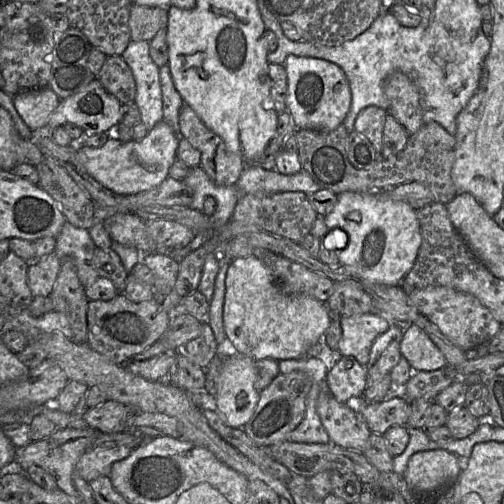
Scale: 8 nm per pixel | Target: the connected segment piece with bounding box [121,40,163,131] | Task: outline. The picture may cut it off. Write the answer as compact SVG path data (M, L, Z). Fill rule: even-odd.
M131 41L121 57L130 67L136 84L134 102L148 131L163 120L159 68L149 54L149 41Z

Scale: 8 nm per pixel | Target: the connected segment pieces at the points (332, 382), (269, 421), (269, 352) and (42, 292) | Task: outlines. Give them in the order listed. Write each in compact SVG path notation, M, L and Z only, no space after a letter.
M342 356L328 370L326 383L338 402L345 403L351 397L362 397L368 386L366 366L362 366L353 356Z
M300 370L288 374L279 373L272 382L259 392L259 399L250 420L243 427L246 435L258 446L268 447L287 440L288 435L304 417L306 398L311 389L311 378Z
M255 256L233 259L226 275L223 325L231 350L259 359L287 360L306 356L307 350L325 334L329 327L329 306L306 294L286 293L277 283L269 267Z
M54 252L29 262L27 284L33 296L49 296L58 277L62 261Z

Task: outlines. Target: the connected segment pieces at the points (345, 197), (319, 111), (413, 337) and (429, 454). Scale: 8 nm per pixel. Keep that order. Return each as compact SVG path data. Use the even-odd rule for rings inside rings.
M382 191L337 194L337 202L333 210L324 215L324 221L330 231L342 229L348 234L347 246L336 252L340 264L355 268L357 279L353 280L400 285L416 261L422 242L416 210Z
M288 55L283 64L287 74L286 110L297 129L331 131L342 124L351 105L351 90L344 71L325 59Z
M415 324L405 330L400 351L414 372L434 371L448 366L443 353L429 336Z
M444 449L420 451L408 461L404 478L416 495L427 495L453 484L461 474L459 458Z

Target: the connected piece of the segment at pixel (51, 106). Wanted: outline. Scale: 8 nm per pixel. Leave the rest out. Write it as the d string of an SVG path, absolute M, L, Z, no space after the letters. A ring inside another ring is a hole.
M49 87L21 91L13 96L17 113L32 131L46 126L59 101Z

